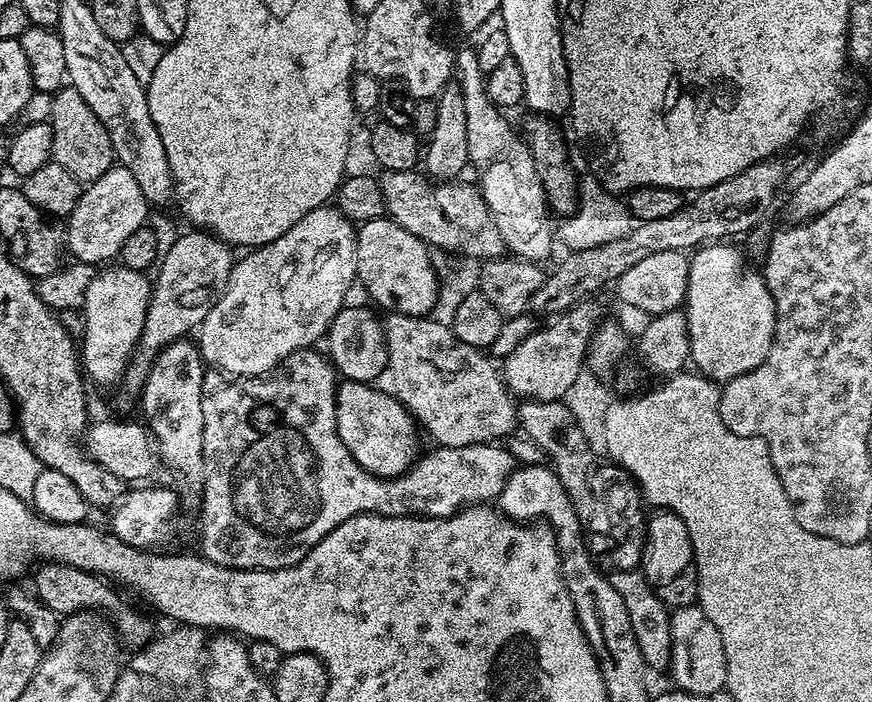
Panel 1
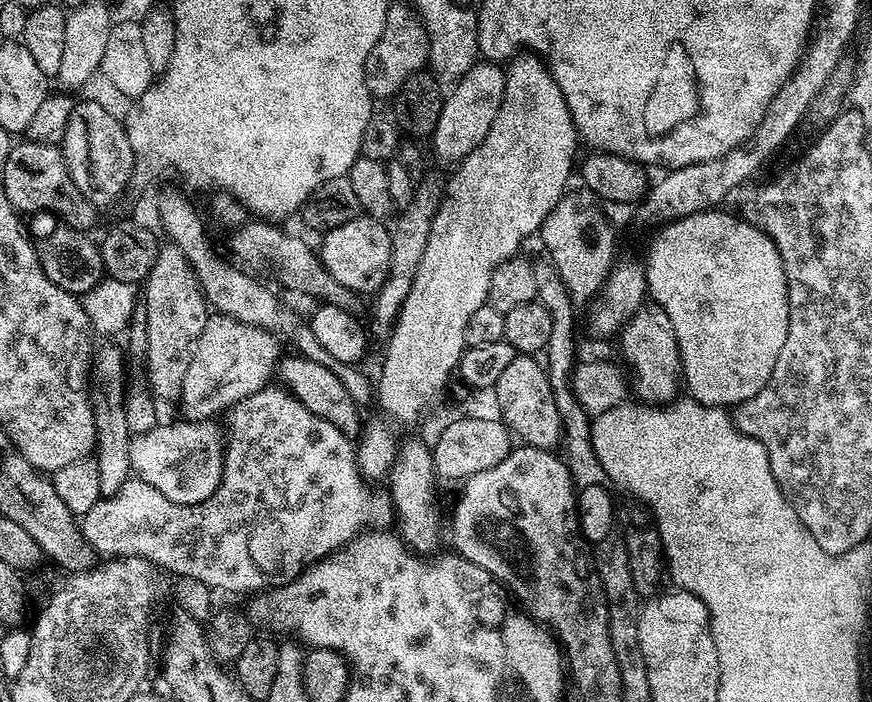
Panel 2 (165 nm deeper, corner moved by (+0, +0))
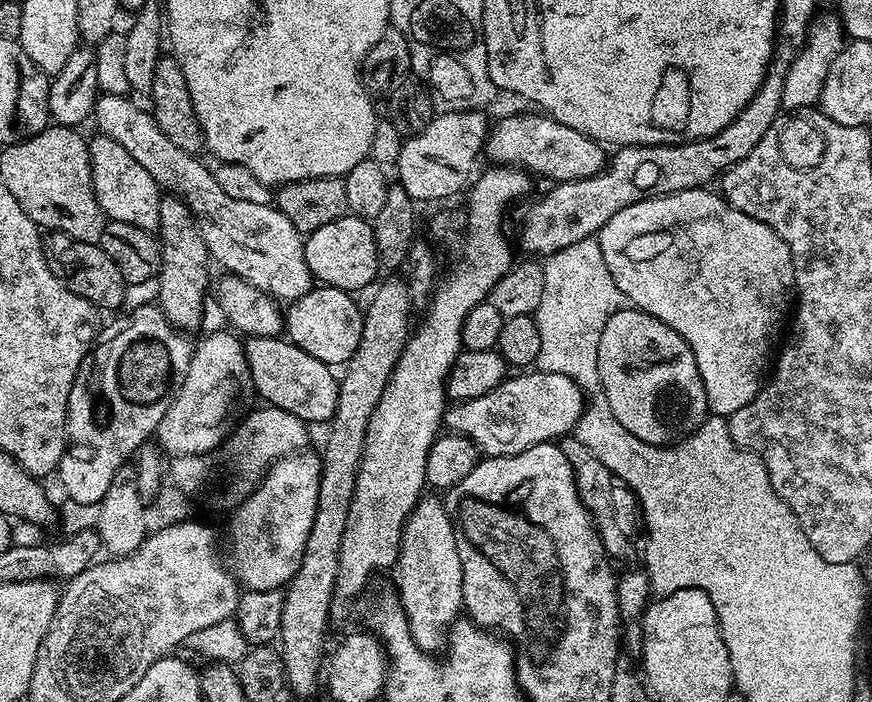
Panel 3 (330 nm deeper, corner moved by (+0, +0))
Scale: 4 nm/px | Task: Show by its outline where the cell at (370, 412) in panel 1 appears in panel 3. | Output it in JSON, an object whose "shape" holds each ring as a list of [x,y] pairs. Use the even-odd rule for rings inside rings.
{"shape":[[[249,336],[243,346],[251,387],[264,399],[261,401],[294,414],[309,426],[327,425],[331,421],[338,406],[340,381],[329,365],[314,358],[314,354],[306,354],[306,350],[287,338]]]}

